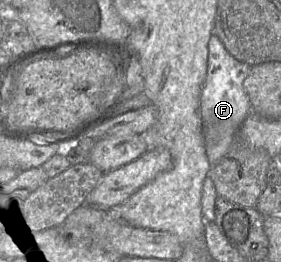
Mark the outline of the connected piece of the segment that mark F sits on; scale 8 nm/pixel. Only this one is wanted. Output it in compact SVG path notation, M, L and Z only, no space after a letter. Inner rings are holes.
M211 35L208 43L207 75L201 92L203 132L210 168L217 165L228 152L235 133L251 113L251 103L243 87L250 68L250 65L231 56L217 35Z

